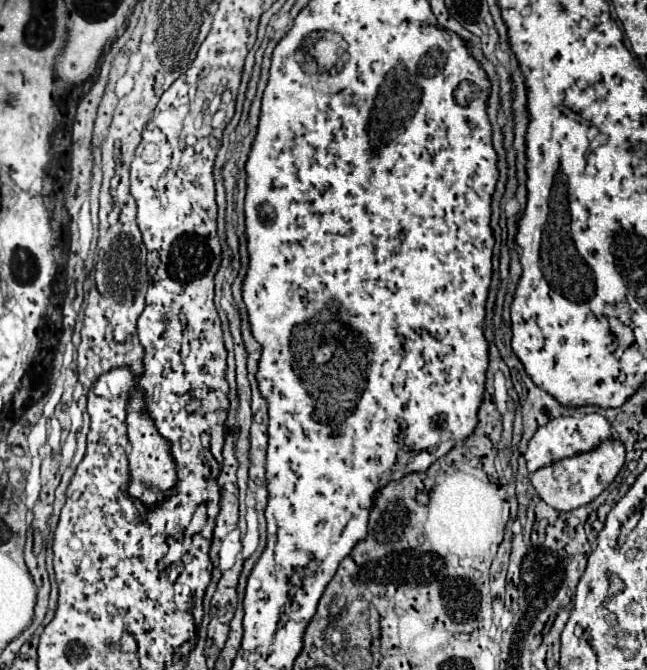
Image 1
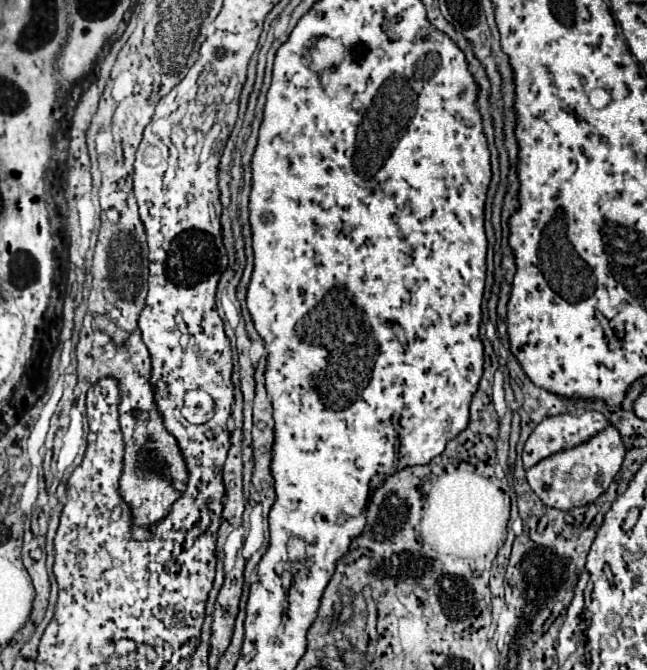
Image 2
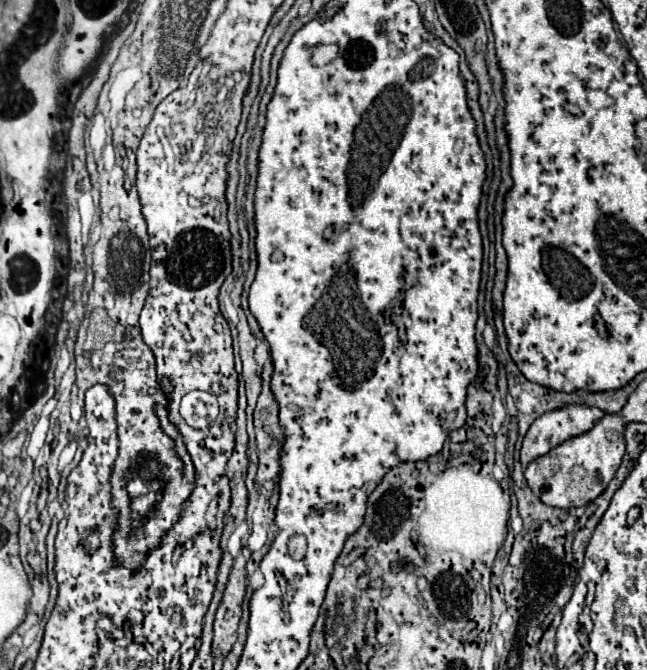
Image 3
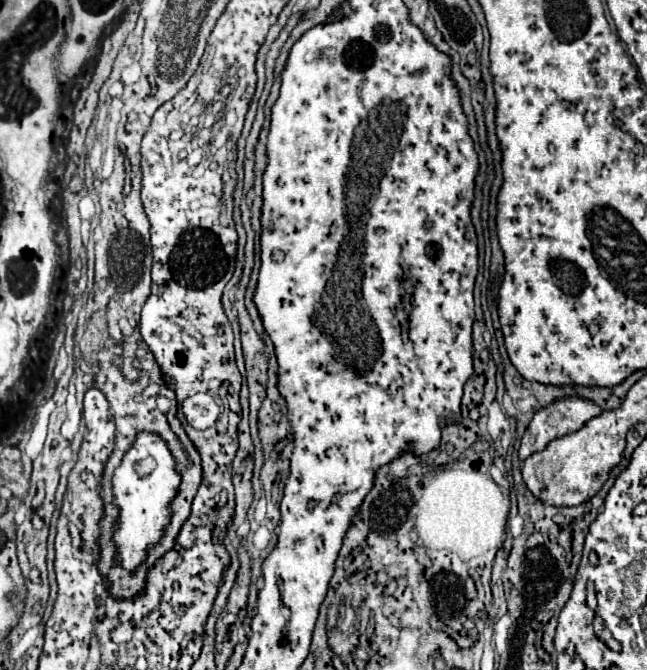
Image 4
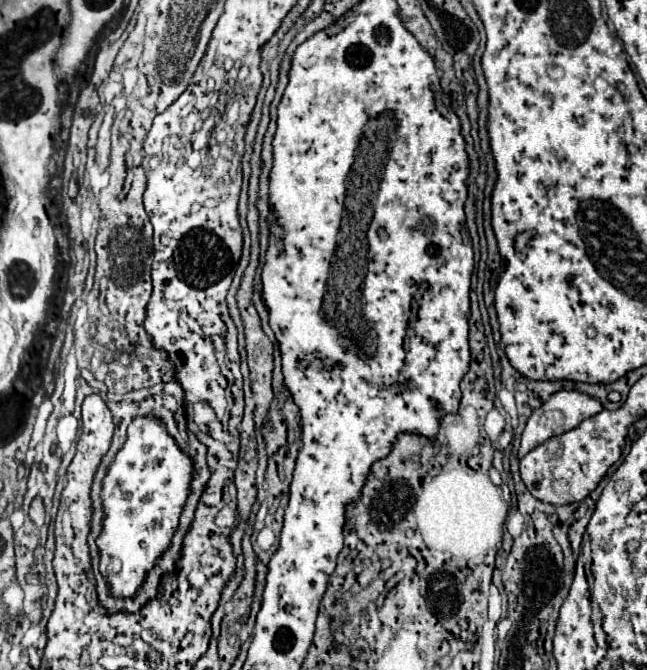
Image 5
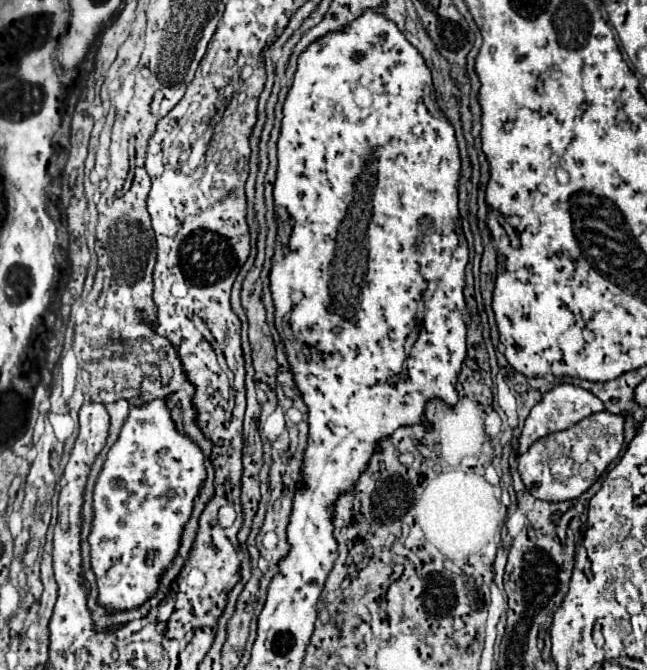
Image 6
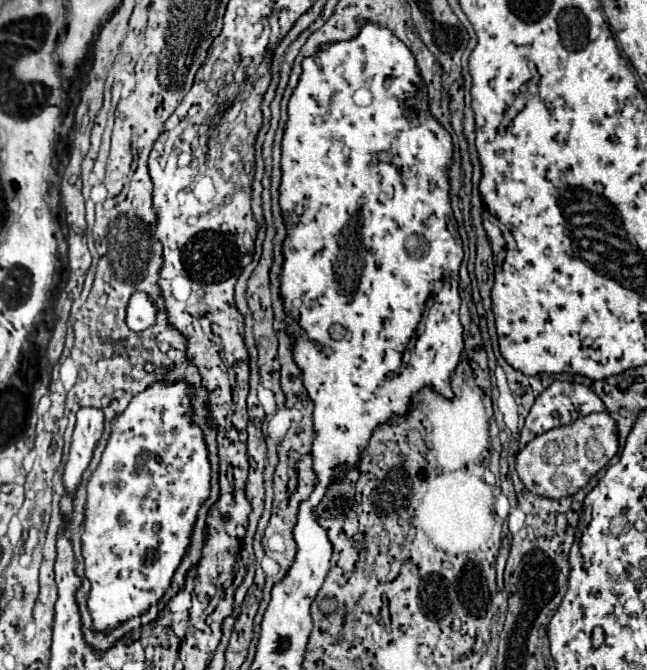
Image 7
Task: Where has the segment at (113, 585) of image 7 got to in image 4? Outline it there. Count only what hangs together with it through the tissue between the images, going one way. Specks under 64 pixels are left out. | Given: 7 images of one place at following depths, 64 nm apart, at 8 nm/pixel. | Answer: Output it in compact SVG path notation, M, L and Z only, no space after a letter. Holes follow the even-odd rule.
M138 434L134 446L124 454L122 464L114 472L114 504L120 508L114 540L118 544L120 564L134 570L146 556L146 548L158 544L162 528L168 524L168 504L178 492L180 474L174 470L174 458L166 442L152 434Z

